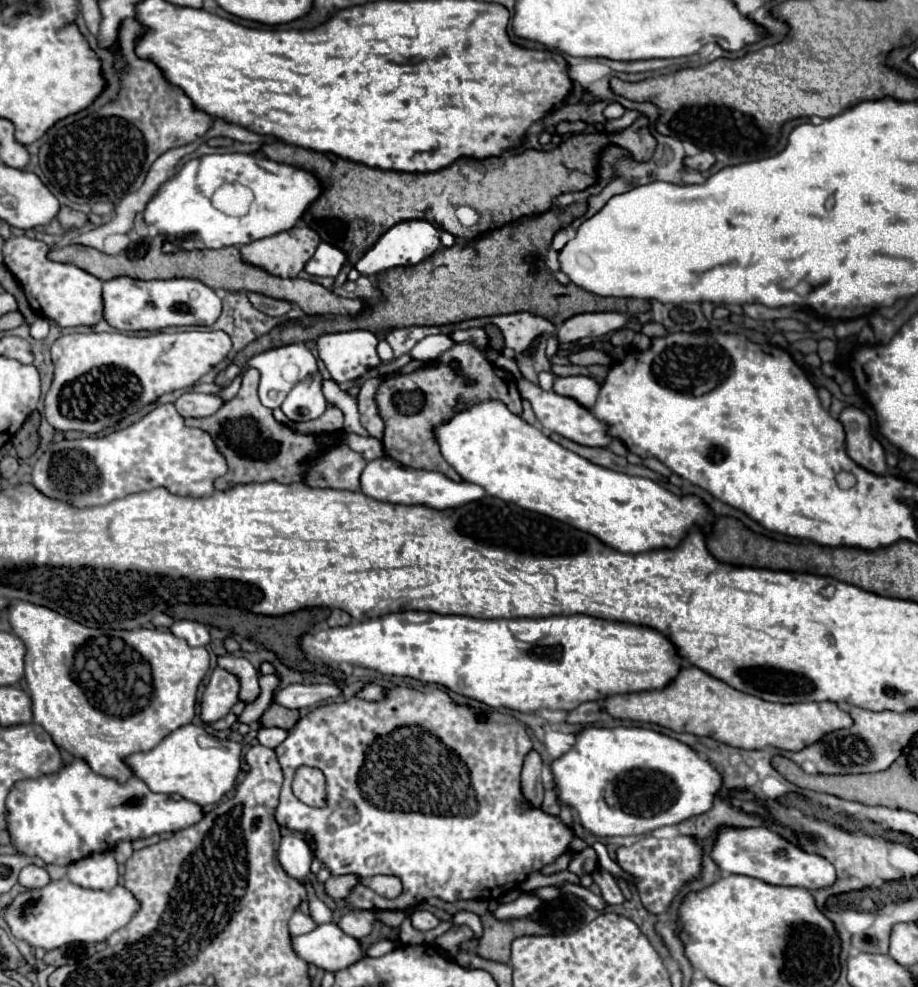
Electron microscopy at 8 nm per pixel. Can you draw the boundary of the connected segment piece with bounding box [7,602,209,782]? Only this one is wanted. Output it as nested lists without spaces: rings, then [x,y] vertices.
[[[17,602],[11,604],[7,608],[9,614],[9,622],[13,632],[25,642],[27,646],[27,654],[25,654],[25,680],[29,684],[29,692],[33,698],[33,720],[37,724],[41,724],[53,738],[53,742],[67,750],[71,756],[85,760],[93,772],[101,774],[101,776],[109,776],[117,782],[127,782],[131,776],[135,776],[135,772],[129,768],[127,758],[135,752],[149,752],[153,750],[165,736],[169,736],[169,732],[191,724],[193,716],[195,716],[195,702],[197,702],[197,688],[201,684],[201,680],[205,678],[207,670],[209,670],[209,652],[205,648],[191,648],[185,640],[177,638],[173,632],[169,630],[159,630],[159,628],[137,628],[137,630],[113,630],[113,638],[107,638],[101,630],[97,628],[87,628],[77,624],[75,620],[69,620],[49,608],[41,608],[29,602]]]

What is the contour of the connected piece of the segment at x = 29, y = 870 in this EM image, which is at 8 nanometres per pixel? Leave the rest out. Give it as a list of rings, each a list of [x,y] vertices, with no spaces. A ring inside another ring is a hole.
[[[25,866],[19,874],[19,884],[25,888],[43,888],[49,884],[49,874],[41,866]]]

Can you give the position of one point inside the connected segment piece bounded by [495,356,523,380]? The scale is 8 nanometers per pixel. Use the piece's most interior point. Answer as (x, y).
(507, 364)

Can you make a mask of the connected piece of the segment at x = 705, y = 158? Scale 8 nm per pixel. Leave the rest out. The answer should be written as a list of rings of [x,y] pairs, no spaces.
[[[701,152],[697,156],[691,156],[685,160],[685,164],[693,170],[699,170],[699,172],[707,172],[713,164],[715,164],[715,156],[711,152]]]

